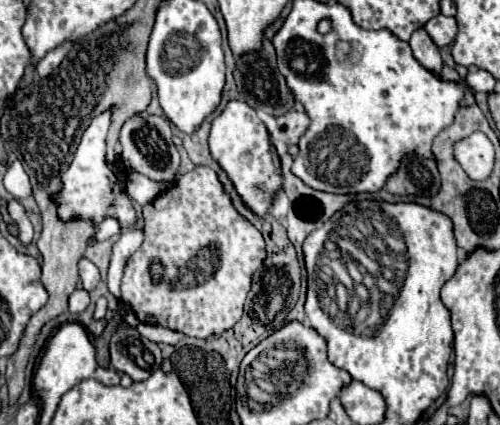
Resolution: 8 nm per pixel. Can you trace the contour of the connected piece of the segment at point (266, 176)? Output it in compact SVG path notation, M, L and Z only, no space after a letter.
M229 101L219 117L211 121L209 133L209 149L211 155L219 161L219 165L227 171L229 179L233 181L237 193L243 201L257 213L265 215L271 207L273 195L281 185L281 179L275 175L275 165L271 159L273 145L267 137L265 123L257 117L255 109L249 107L245 101Z

